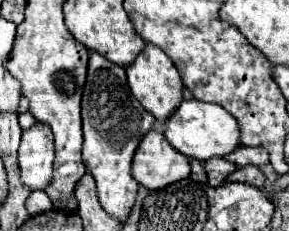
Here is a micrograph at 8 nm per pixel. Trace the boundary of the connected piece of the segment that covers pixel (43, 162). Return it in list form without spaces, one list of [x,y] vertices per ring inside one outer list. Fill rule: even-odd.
[[[35,123],[23,131],[19,145],[19,167],[21,181],[37,191],[51,181],[53,173],[53,133],[45,123]]]

